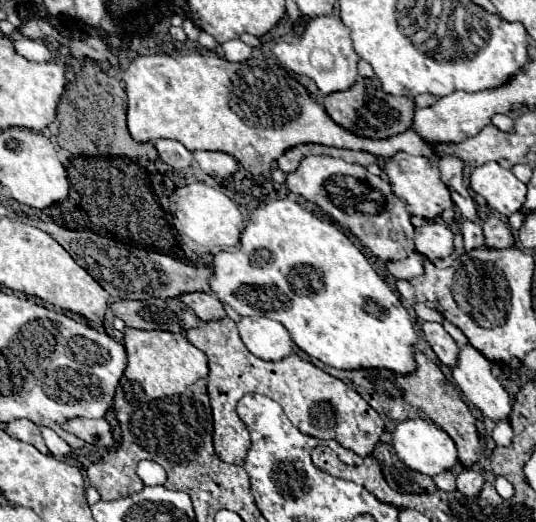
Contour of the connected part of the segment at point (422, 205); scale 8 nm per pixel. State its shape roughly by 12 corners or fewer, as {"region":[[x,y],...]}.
{"region":[[397,153],[385,175],[415,217],[453,207],[437,163]]}

